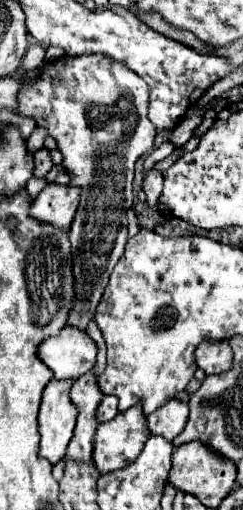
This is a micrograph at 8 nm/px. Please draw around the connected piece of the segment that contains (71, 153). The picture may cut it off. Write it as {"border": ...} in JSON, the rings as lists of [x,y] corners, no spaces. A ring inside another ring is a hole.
{"border":[[[64,55],[56,61],[48,61],[38,79],[24,85],[18,95],[16,113],[22,117],[32,117],[38,127],[44,127],[50,137],[54,137],[58,151],[62,153],[62,167],[70,175],[68,185],[80,187],[80,205],[76,209],[68,239],[72,245],[72,271],[74,271],[74,307],[68,315],[66,325],[86,331],[90,319],[96,313],[98,301],[106,289],[108,275],[120,261],[124,253],[124,245],[128,239],[128,221],[126,211],[132,207],[132,179],[134,179],[134,163],[136,159],[152,151],[156,127],[148,119],[148,83],[134,75],[134,71],[126,69],[122,63],[106,57],[106,55]]]}

